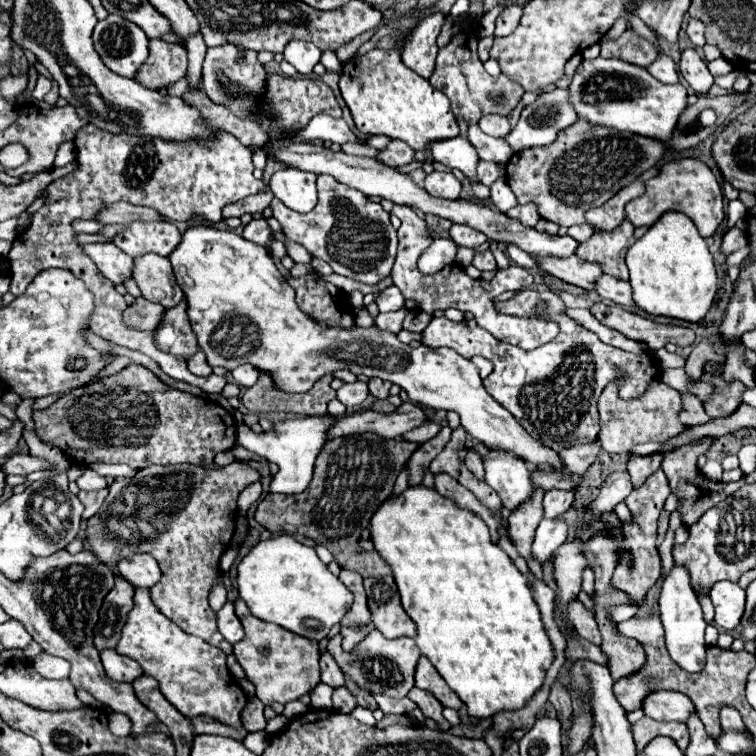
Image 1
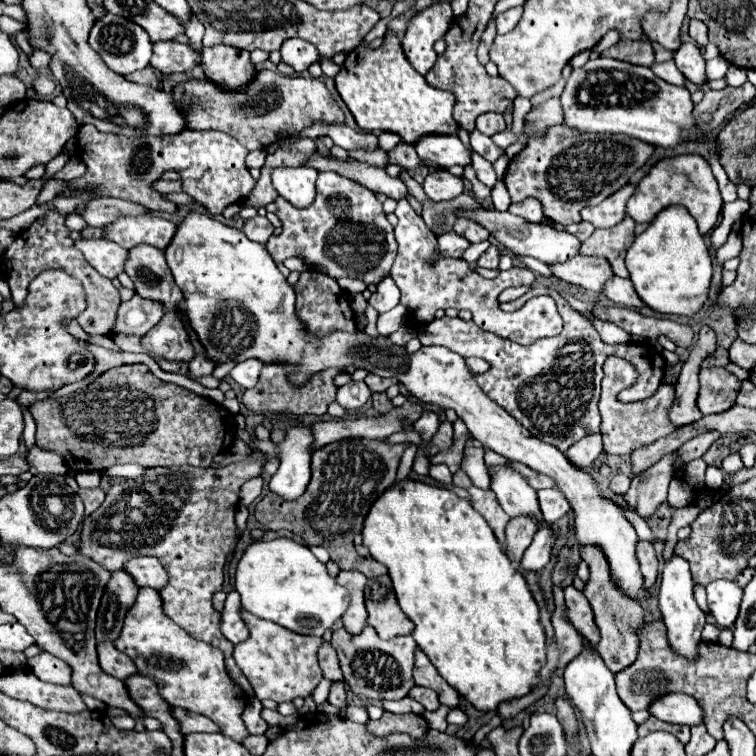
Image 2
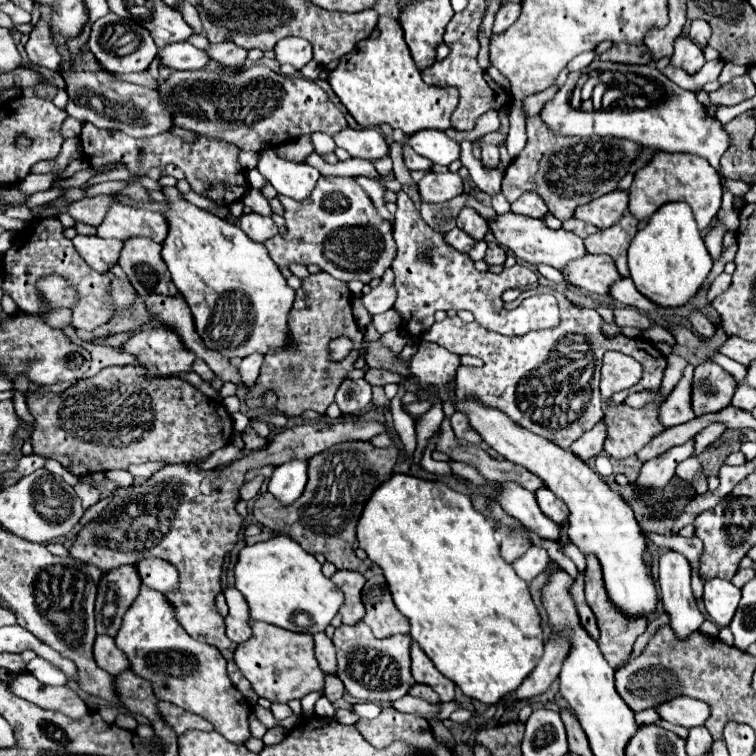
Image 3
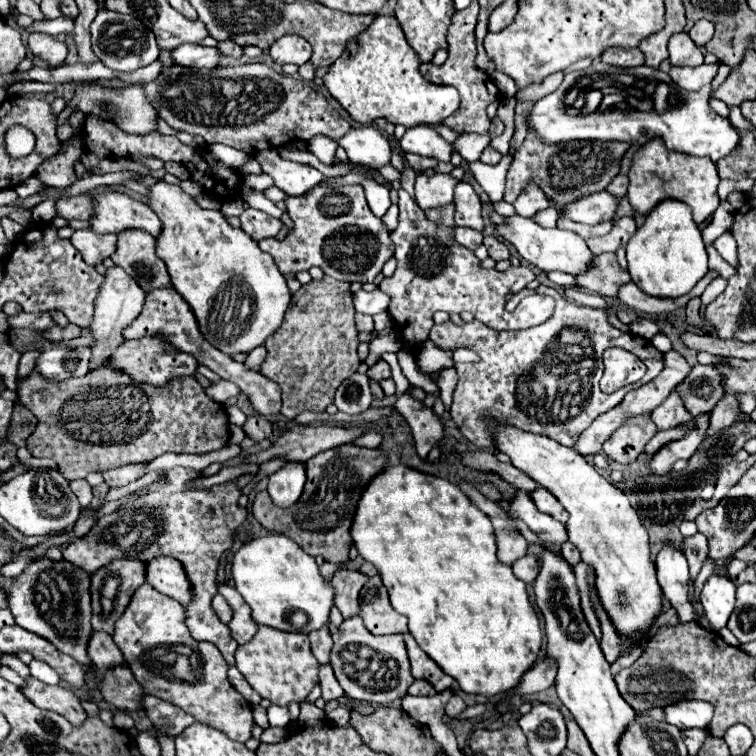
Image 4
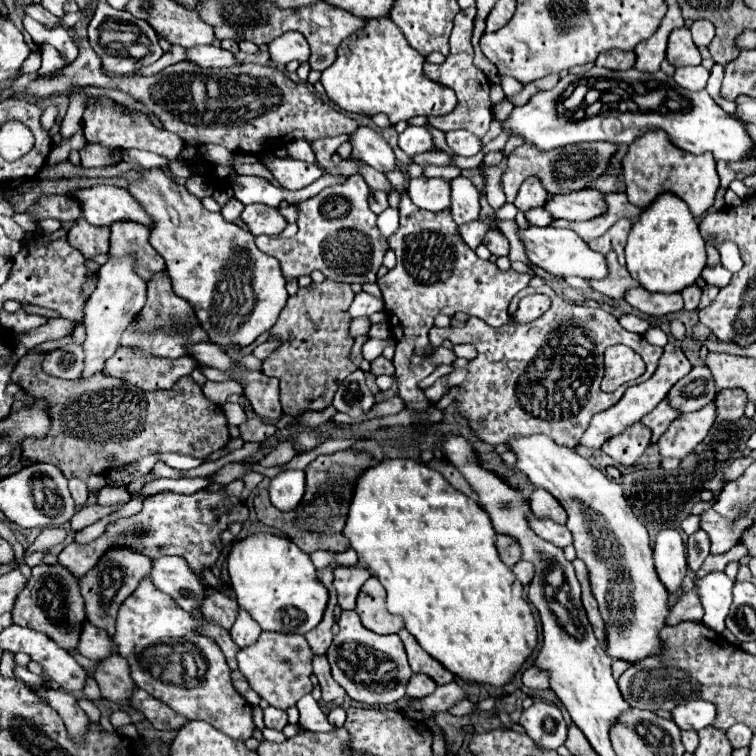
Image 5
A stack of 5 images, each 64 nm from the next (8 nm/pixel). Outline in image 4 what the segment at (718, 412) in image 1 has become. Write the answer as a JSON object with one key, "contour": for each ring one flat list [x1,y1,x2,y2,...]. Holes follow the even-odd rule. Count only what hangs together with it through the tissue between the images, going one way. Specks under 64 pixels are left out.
{"contour":[[696,364,688,378,676,386,676,390,680,390,680,396,692,416,710,414,726,394,722,380,724,374,716,366]]}

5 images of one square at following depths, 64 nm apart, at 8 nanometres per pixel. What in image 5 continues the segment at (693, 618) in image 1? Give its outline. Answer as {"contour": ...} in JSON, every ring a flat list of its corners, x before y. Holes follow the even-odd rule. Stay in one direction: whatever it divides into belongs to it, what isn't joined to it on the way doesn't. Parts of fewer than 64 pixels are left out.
{"contour":[[662,530,656,538,654,562,660,582,664,582,666,590,674,594,686,576,686,552,682,544,682,536,676,530]]}

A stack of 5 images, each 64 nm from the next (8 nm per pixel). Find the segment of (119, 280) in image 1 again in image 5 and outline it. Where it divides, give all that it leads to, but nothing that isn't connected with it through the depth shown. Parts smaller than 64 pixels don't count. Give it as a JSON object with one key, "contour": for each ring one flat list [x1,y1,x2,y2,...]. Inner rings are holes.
{"contour":[[78,220,76,226,70,228,68,232,68,242,74,248,78,248,86,260,90,260,96,254,108,254,108,240,110,240,108,228,96,228,86,220]]}

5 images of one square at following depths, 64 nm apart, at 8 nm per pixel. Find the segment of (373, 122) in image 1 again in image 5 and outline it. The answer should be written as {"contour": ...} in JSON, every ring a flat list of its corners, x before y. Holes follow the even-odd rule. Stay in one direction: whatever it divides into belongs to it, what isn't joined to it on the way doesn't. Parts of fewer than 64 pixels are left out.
{"contour":[[388,18,368,20,368,24,344,40,338,58,322,72,326,94,346,112,352,114,386,114,392,124,408,122,414,116,444,116,456,108,452,88,436,84,422,74,424,58,406,42,400,28]]}

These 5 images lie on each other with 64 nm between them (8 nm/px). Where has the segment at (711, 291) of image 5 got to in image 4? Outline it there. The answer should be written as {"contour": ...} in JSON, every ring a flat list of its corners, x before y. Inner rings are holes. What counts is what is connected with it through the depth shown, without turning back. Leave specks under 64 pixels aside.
{"contour":[[715,278,705,289,701,295,702,306,707,306,712,301,714,301,726,288,727,281,723,278]]}

